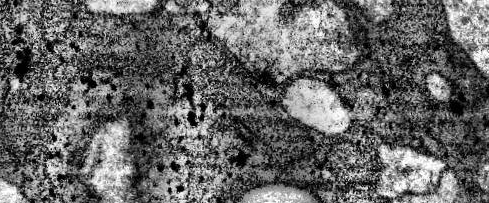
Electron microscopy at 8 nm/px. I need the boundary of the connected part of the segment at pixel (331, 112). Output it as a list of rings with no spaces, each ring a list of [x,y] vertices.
[[[296,77],[292,83],[288,83],[280,95],[280,105],[302,127],[318,131],[326,137],[336,137],[340,133],[346,133],[352,123],[352,111],[340,99],[340,95],[334,91],[334,87],[330,83],[314,79],[314,77]]]

